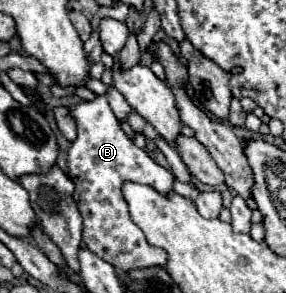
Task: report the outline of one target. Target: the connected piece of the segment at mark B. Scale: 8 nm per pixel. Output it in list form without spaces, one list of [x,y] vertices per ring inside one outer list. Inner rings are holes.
[[[96,95],[94,101],[82,101],[72,107],[72,117],[78,125],[78,137],[72,141],[68,151],[68,171],[70,179],[76,185],[74,201],[84,219],[84,245],[98,255],[100,259],[112,263],[122,271],[146,269],[146,267],[164,267],[166,251],[150,247],[144,231],[134,225],[128,213],[128,205],[122,197],[122,183],[132,181],[152,185],[160,193],[172,191],[174,175],[172,171],[154,163],[142,149],[138,149],[122,131],[118,119],[114,117],[108,97]]]

